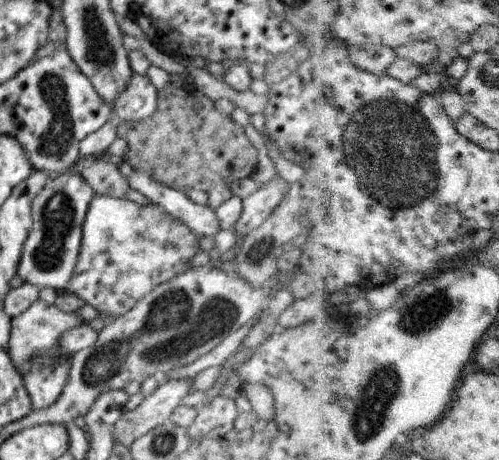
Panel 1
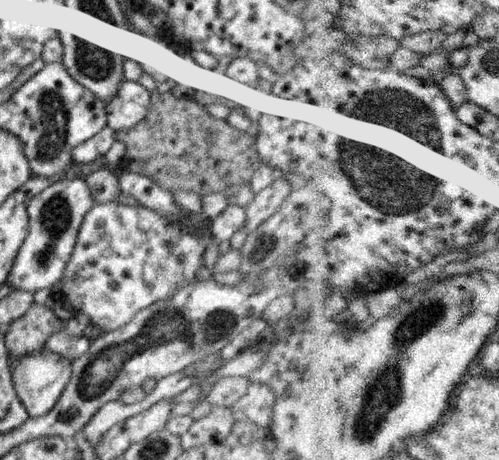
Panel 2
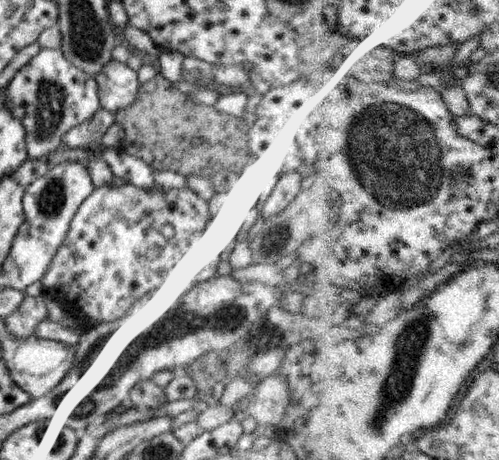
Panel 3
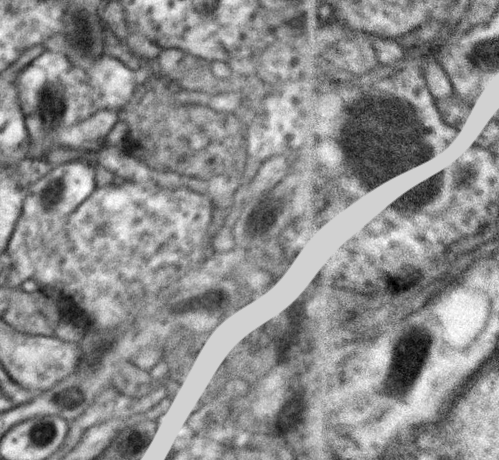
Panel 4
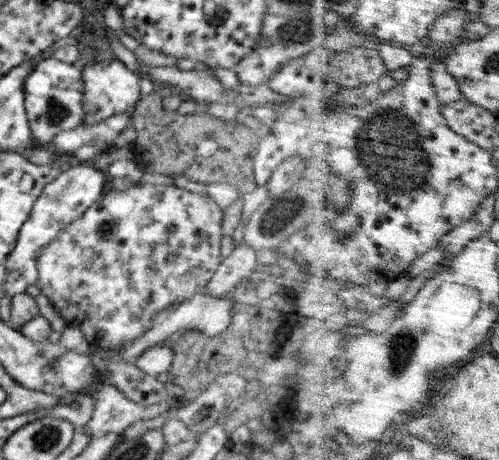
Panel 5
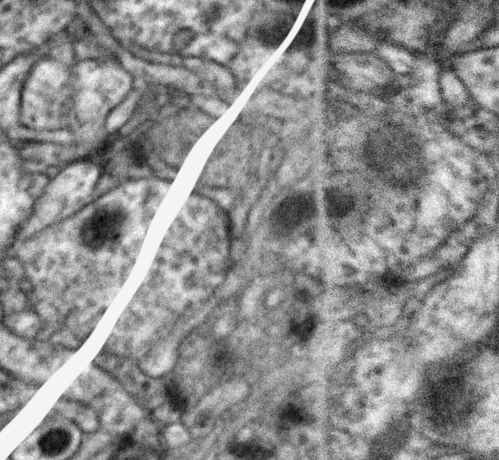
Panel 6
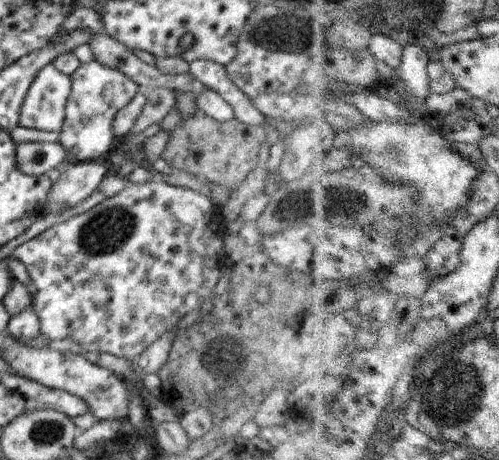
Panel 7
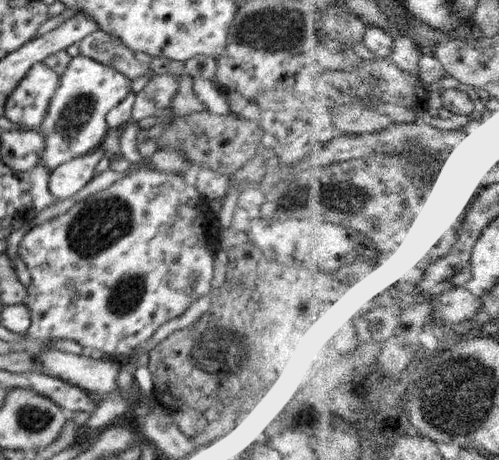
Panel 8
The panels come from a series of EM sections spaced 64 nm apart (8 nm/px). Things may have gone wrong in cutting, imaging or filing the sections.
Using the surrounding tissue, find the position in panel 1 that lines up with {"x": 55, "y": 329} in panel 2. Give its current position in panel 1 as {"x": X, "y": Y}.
{"x": 57, "y": 323}

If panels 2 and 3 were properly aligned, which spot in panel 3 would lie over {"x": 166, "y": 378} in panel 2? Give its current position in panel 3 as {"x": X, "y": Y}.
{"x": 177, "y": 378}

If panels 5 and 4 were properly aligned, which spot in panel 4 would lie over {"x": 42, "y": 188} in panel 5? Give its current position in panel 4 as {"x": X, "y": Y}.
{"x": 36, "y": 183}

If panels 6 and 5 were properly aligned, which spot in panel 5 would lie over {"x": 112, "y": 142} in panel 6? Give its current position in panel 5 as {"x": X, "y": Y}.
{"x": 117, "y": 145}

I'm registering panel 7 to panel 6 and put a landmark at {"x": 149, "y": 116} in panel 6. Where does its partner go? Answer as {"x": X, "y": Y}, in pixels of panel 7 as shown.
{"x": 155, "y": 120}

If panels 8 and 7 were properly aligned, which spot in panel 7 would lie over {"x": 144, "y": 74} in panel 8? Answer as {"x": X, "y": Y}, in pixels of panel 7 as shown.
{"x": 148, "y": 78}

